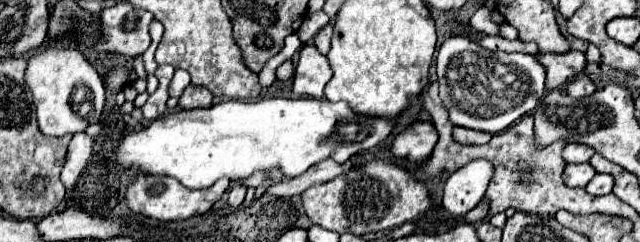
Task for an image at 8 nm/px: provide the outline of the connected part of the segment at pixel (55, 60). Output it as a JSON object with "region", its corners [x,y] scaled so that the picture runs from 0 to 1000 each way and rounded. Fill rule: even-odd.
{"region":[[[73,190],[48,223],[39,289],[39,339],[52,388],[61,537],[70,562],[102,562],[130,545],[142,504],[155,504],[164,438],[164,355],[155,298],[123,207]]]}

